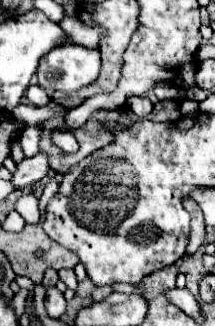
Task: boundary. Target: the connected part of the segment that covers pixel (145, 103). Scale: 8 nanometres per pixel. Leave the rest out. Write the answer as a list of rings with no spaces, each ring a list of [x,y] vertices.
[[[129,97],[129,99],[127,99],[127,107],[129,107],[137,117],[143,119],[145,115],[151,113],[153,103],[151,103],[147,97]]]

